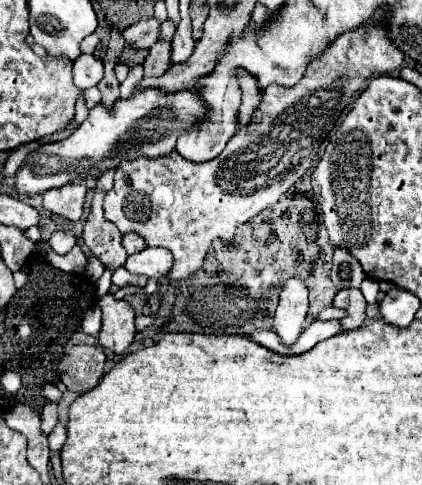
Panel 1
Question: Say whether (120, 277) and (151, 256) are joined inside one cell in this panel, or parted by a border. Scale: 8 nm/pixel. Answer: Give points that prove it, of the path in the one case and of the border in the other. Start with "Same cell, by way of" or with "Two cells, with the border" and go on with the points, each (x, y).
Two cells, with the border (124, 266), (132, 275), (144, 276), (145, 278), (147, 278), (147, 280)

